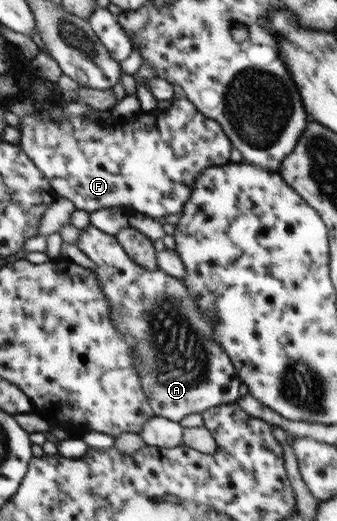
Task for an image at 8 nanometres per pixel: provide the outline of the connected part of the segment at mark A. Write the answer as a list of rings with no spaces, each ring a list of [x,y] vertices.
[[[93,225],[80,230],[76,245],[98,266],[95,273],[102,292],[110,301],[110,316],[113,317],[116,328],[127,338],[134,340],[132,348],[139,363],[138,372],[142,372],[142,388],[149,395],[154,416],[180,422],[191,414],[202,414],[211,408],[236,402],[240,397],[239,385],[242,380],[229,356],[213,338],[216,318],[206,315],[199,308],[183,279],[169,276],[159,268],[143,268],[125,252],[115,234],[103,232]]]

